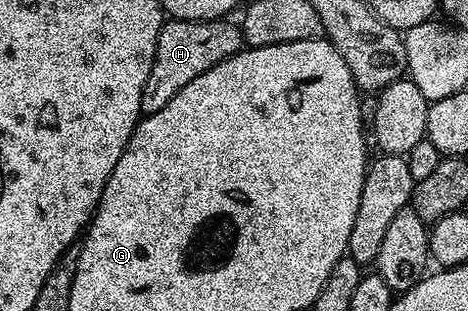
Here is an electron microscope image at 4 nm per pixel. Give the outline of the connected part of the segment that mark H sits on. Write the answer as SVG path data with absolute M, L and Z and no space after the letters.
M204 20L201 22L164 21L161 32L157 36L157 48L153 56L153 64L149 68L149 80L145 80L145 88L141 92L141 111L144 115L161 112L189 80L201 76L209 68L213 68L221 60L231 57L244 49L243 31L238 25L230 26L227 20Z

